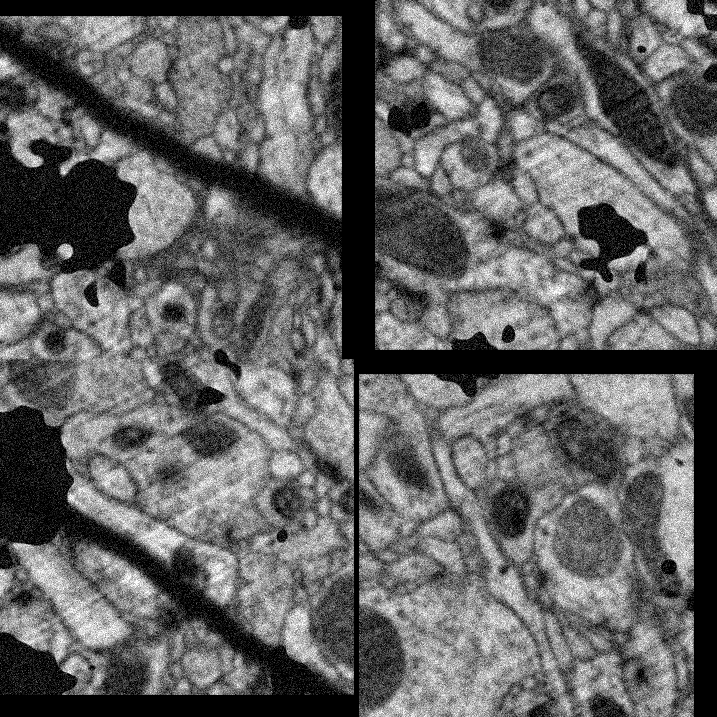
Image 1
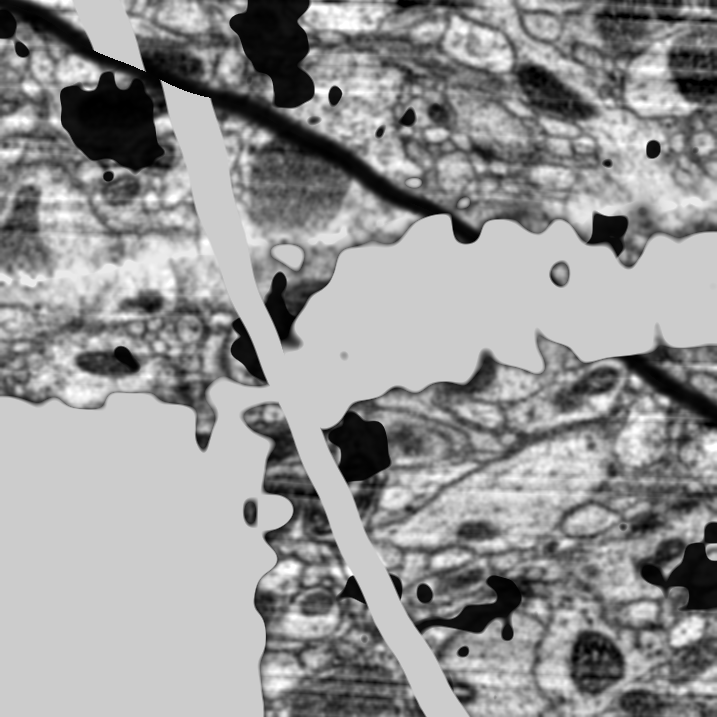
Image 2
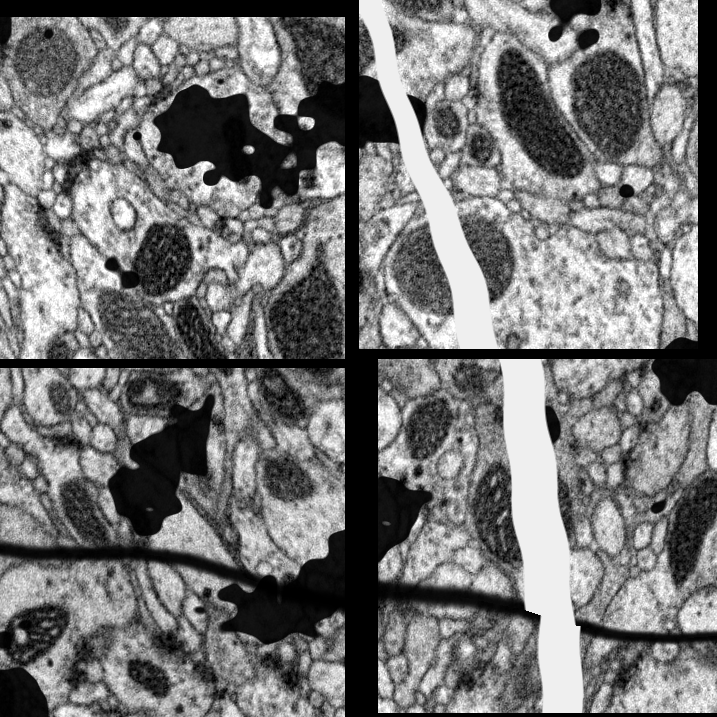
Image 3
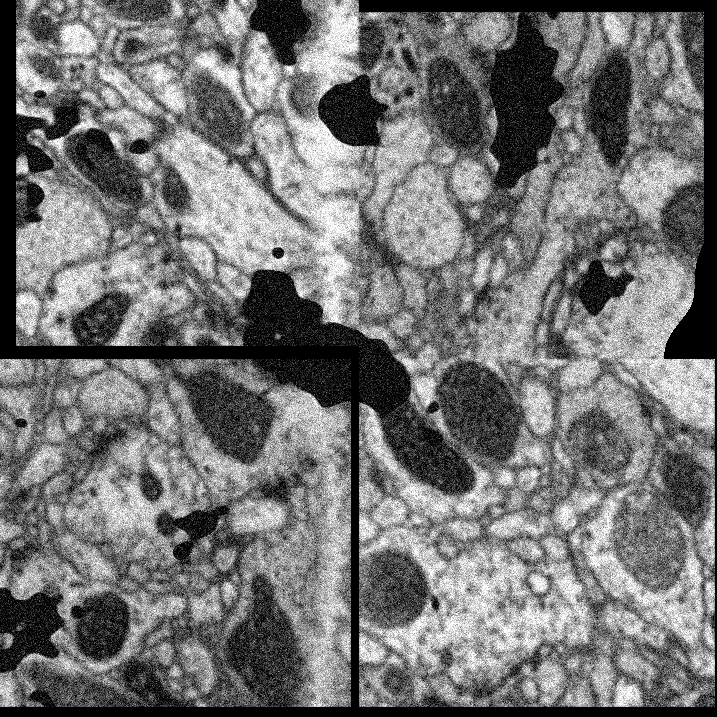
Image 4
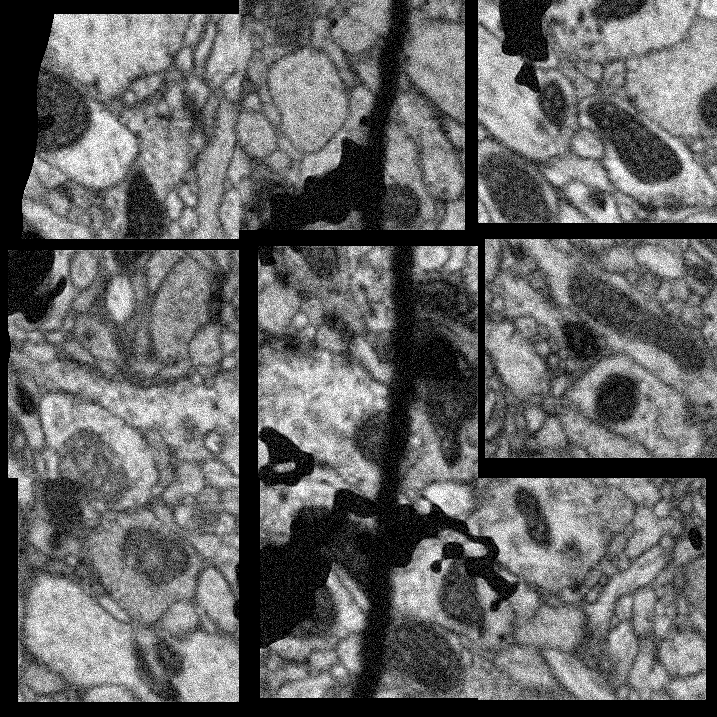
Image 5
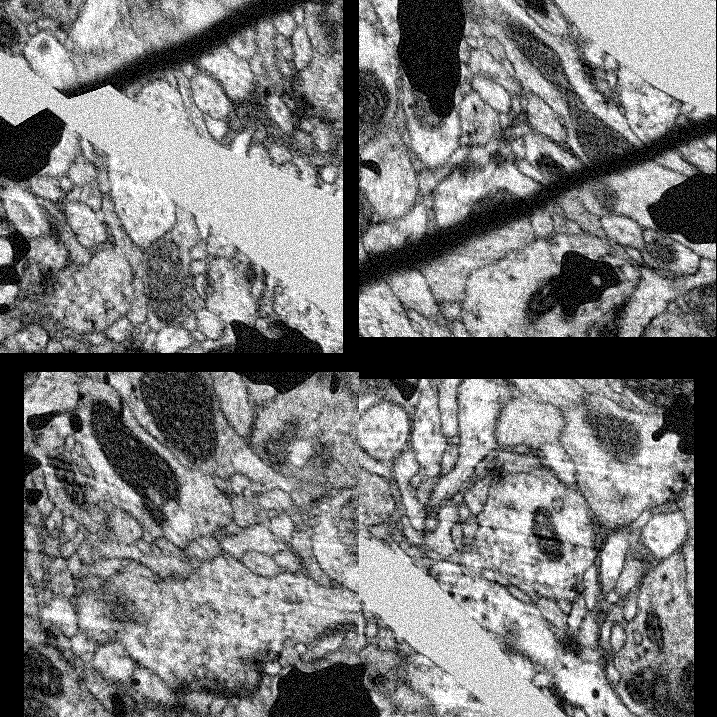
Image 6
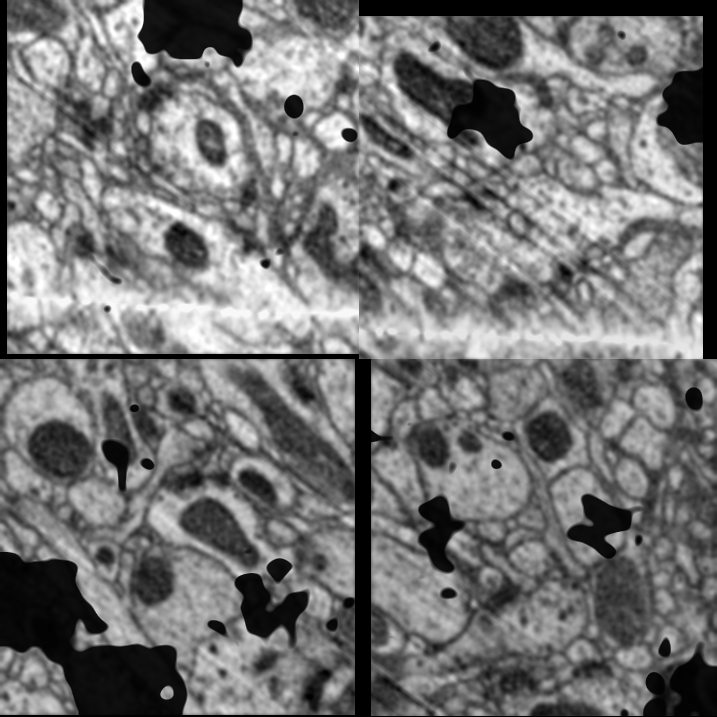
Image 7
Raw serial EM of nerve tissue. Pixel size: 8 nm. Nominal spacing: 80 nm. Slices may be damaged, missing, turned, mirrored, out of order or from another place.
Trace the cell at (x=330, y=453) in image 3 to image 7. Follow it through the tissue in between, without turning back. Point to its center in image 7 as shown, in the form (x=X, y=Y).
(x=461, y=393)

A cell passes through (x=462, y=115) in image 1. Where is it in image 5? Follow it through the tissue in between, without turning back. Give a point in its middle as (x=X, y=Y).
(x=667, y=264)

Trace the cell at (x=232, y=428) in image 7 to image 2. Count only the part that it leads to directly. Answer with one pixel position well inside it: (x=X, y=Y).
(x=404, y=490)

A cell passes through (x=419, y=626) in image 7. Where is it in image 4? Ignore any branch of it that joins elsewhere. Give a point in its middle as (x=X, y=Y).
(x=202, y=192)

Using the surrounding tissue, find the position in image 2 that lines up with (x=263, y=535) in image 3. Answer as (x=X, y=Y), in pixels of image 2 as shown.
(x=524, y=403)

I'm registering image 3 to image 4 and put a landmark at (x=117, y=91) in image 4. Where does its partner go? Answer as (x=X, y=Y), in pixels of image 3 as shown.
(x=115, y=435)

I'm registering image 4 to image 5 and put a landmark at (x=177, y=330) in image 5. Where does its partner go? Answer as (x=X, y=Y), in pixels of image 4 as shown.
(x=579, y=696)

